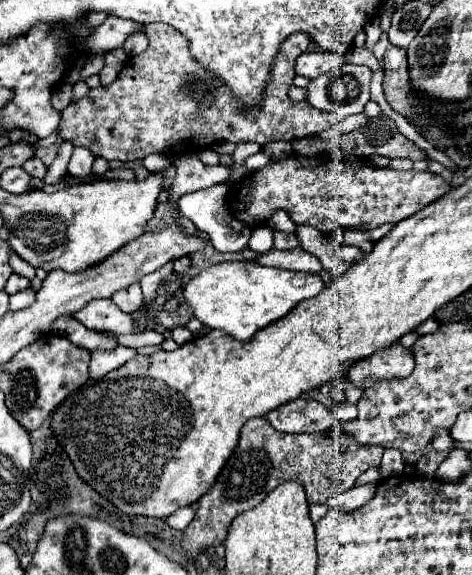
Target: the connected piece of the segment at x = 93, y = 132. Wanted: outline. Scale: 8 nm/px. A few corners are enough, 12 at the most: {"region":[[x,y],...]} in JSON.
{"region":[[177,29],[61,111],[63,141],[107,161],[177,143],[293,141],[339,115],[287,95],[305,31],[281,41],[241,111]]}

